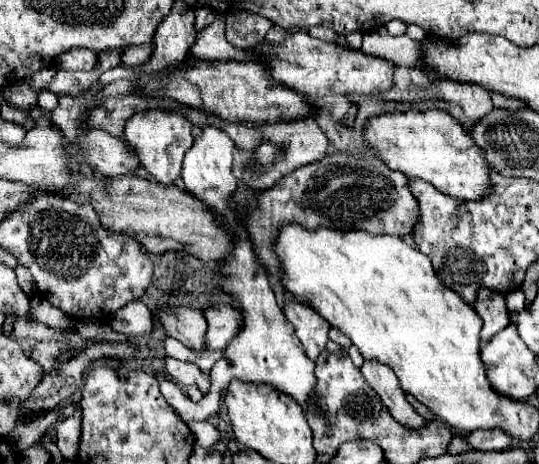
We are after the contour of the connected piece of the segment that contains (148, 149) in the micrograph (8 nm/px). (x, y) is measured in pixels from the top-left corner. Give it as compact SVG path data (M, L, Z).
M165 110L137 112L125 122L125 142L131 148L131 152L135 152L139 166L143 166L153 176L153 180L169 186L181 176L183 156L193 146L191 122L179 112Z

